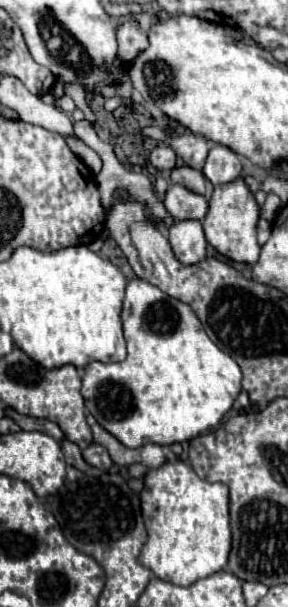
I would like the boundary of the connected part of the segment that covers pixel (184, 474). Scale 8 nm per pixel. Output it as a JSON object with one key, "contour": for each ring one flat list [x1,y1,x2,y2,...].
{"contour":[[165,462,149,470,143,478,141,512,147,528,147,542,139,554,139,562,157,578,189,586,225,568,231,526,229,526,229,488,201,480,185,462]]}

